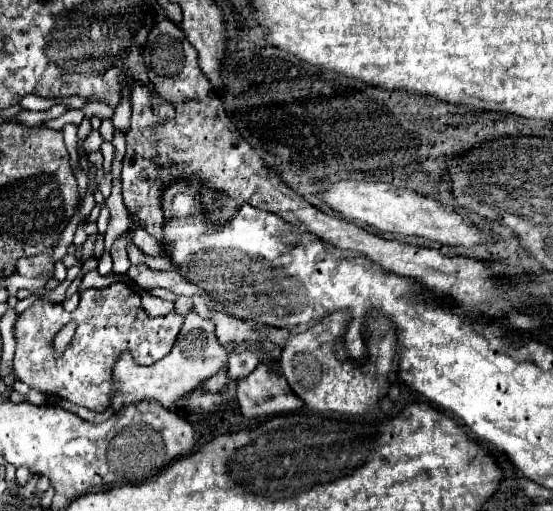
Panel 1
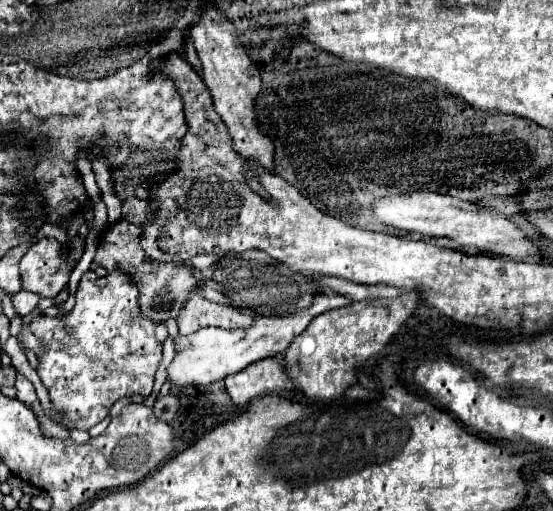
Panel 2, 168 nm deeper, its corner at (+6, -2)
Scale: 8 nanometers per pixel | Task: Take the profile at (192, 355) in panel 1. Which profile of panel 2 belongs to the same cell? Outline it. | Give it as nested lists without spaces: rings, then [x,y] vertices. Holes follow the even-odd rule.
[[[316,293],[316,301],[304,313],[292,313],[292,315],[270,315],[270,317],[256,317],[254,325],[248,329],[218,329],[218,327],[206,327],[192,335],[180,335],[176,341],[176,357],[168,365],[168,379],[174,385],[208,385],[218,379],[224,379],[228,375],[234,375],[248,367],[254,361],[274,357],[288,349],[288,345],[294,341],[296,335],[300,335],[308,323],[330,309],[346,307],[352,301],[342,295],[330,295],[330,293]]]

